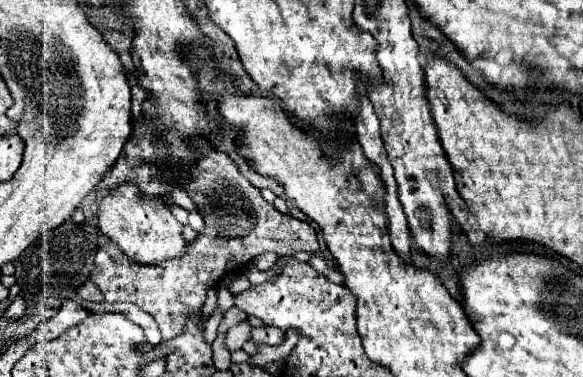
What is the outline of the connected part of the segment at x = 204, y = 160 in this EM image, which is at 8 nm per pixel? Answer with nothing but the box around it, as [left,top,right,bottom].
[91,136,319,342]

